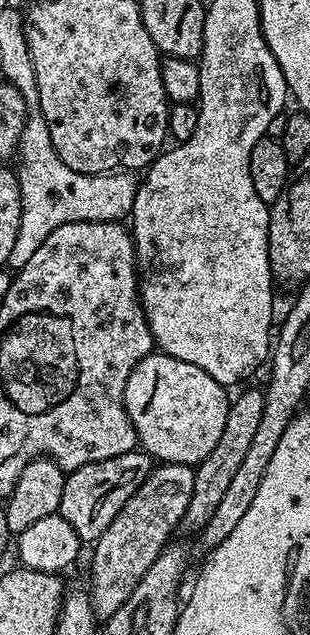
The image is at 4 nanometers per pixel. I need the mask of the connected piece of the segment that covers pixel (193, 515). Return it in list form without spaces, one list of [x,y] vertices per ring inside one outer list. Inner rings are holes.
[[[259,388],[257,390],[248,389],[245,393],[238,394],[229,404],[226,428],[223,429],[214,451],[210,451],[210,455],[206,455],[206,459],[202,459],[202,463],[195,466],[194,495],[190,495],[190,504],[186,507],[186,515],[182,515],[180,520],[179,532],[181,534],[199,534],[206,527],[206,523],[210,523],[210,515],[214,515],[214,507],[218,507],[222,495],[226,495],[226,490],[228,490],[230,482],[234,480],[238,466],[242,463],[242,458],[246,456],[246,451],[249,450],[250,443],[254,440],[263,410],[264,395]]]

